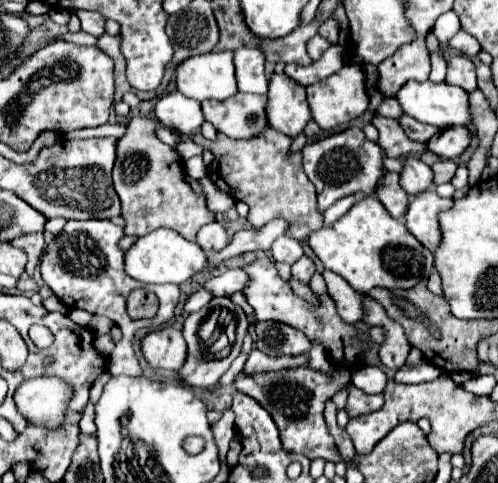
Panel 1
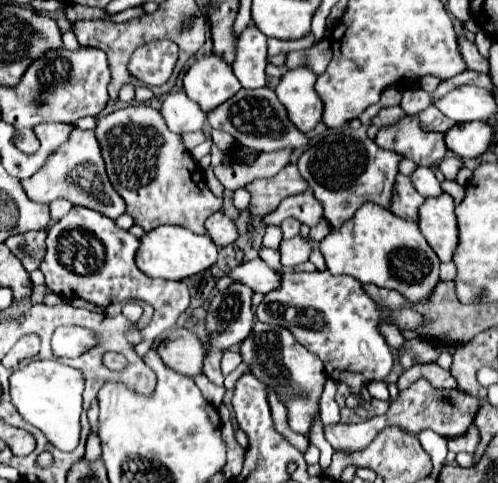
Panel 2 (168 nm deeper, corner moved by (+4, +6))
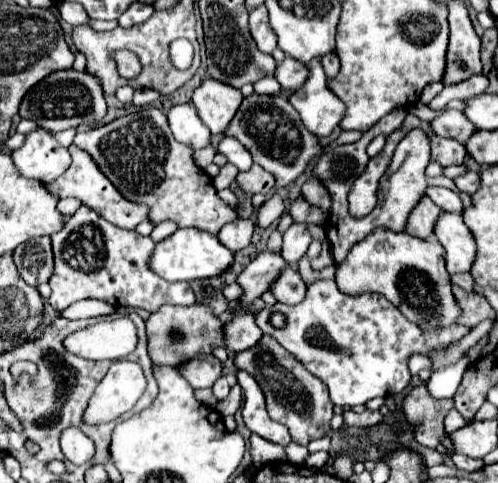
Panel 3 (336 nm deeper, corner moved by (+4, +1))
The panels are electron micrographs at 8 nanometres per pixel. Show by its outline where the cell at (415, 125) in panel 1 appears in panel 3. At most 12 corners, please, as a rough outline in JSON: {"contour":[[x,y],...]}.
{"contour":[[444,110],[432,132],[464,144],[476,130],[462,112]]}

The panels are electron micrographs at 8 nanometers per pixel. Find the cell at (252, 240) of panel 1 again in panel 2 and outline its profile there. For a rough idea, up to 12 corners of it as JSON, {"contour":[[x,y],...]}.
{"contour":[[312,189],[284,199],[264,217],[280,225],[296,217],[308,227],[320,223],[322,205]]}

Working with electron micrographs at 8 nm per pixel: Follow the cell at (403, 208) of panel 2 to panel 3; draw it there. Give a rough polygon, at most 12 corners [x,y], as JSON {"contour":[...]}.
{"contour":[[422,196],[412,208],[406,232],[428,238],[440,208]]}

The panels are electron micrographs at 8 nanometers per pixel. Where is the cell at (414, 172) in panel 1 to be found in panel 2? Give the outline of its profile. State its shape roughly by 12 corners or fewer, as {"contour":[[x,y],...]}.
{"contour":[[418,167],[412,183],[424,197],[442,193],[440,181],[430,167]]}

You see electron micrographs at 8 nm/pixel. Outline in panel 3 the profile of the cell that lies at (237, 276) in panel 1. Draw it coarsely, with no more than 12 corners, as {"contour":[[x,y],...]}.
{"contour":[[284,268],[268,290],[282,304],[302,302],[306,284]]}

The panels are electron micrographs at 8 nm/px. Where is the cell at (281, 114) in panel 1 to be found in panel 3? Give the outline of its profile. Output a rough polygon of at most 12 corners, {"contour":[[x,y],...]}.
{"contour":[[320,58],[288,96],[314,136],[330,136],[344,104],[326,88]]}

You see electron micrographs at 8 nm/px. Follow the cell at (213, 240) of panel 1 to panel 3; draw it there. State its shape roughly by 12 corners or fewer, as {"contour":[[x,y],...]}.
{"contour":[[238,218],[218,232],[218,240],[232,252],[250,244],[254,222]]}

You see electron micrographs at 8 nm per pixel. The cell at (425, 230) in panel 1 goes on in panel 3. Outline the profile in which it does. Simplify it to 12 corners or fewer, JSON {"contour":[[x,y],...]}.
{"contour":[[442,212],[434,236],[450,274],[468,272],[476,244],[462,214]]}

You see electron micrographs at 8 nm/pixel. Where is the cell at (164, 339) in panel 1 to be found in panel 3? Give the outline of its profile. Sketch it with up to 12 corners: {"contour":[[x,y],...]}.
{"contour":[[198,354],[176,368],[192,388],[210,388],[222,362]]}

